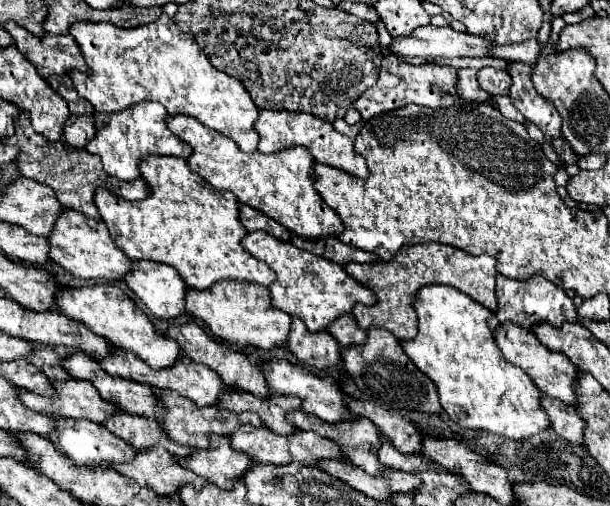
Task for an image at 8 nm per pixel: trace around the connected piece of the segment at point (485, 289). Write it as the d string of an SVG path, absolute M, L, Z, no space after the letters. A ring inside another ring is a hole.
M419 243L419 245L407 245L399 249L395 259L391 261L379 261L379 263L349 263L345 271L355 277L359 283L369 287L377 295L375 307L355 305L353 315L361 329L369 327L385 327L401 341L413 339L417 335L417 313L415 313L415 299L423 285L443 283L453 287L465 287L465 295L487 307L489 311L497 311L497 297L495 297L495 285L497 285L497 261L491 255L469 255L457 247L445 245L445 243Z

